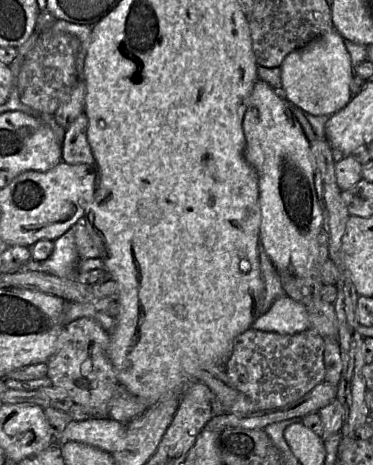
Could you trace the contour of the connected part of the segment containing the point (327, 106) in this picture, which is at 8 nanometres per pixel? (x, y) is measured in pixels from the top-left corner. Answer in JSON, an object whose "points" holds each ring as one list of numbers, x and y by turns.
{"points":[[332,30,291,52,281,68,282,87,288,100,314,116,331,116,351,100,351,81,354,69,346,49,345,39]]}

